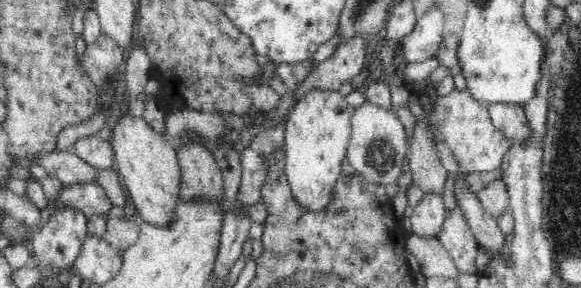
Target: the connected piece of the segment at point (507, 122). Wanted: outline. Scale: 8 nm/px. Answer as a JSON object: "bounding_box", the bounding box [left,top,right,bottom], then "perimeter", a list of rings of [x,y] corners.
{"bounding_box":[486,101,529,144],"perimeter":[[[494,101],[486,106],[494,126],[502,129],[510,144],[519,143],[529,135],[523,106],[509,101]]]}

